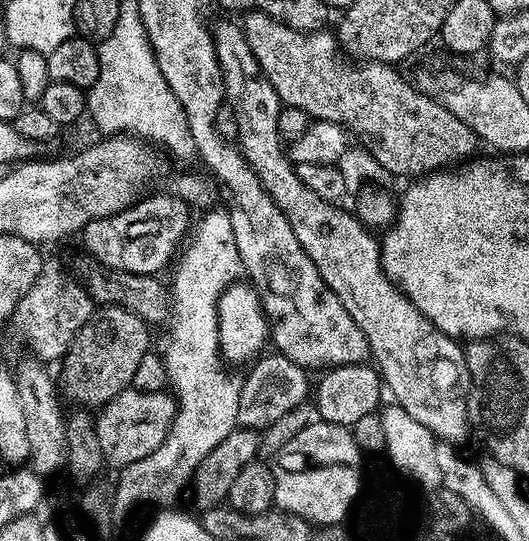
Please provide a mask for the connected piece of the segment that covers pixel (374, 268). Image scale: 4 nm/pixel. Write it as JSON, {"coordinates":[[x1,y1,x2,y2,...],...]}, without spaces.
{"coordinates":[[220,20,211,25,214,38,214,50,218,54,218,64,224,79,224,95,226,102,234,110,238,118,238,147,246,162,258,174,262,186,270,194,270,198,286,214,286,222,290,222,290,230,294,230,294,238,306,250,310,262,318,270,326,286,340,299,342,306,346,306,346,314,358,322,358,330,366,334,368,349,375,367,378,369,383,387,392,391,391,399,410,418,414,418,426,430,430,430,437,441,447,441,455,446,462,445,464,439,470,435,468,420,468,398,474,387,470,378,470,370,466,366,464,348,461,341,442,334,438,326,426,314,420,312,410,298,384,272,380,261,380,246,377,237,351,211,336,208,333,201,318,198,302,178,298,178,296,169,286,155,286,144,281,139,278,128,278,116,281,110,280,99,270,86,262,66,258,66,258,58,254,58,254,50,250,50,250,42,246,42,243,27,239,23,231,24,228,20]]}

